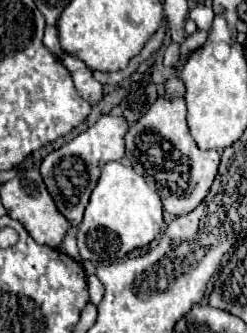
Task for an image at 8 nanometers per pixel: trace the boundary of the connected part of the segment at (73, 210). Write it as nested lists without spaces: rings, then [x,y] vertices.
[[[101,115],[95,125],[91,125],[87,131],[79,133],[75,139],[71,139],[69,143],[65,143],[63,147],[51,151],[43,163],[41,163],[41,175],[43,181],[47,185],[49,195],[53,197],[57,209],[61,211],[61,215],[71,223],[71,229],[67,231],[67,235],[63,237],[63,241],[59,243],[59,251],[63,251],[65,255],[73,257],[75,261],[81,261],[79,257],[79,249],[75,245],[75,231],[77,225],[83,219],[83,211],[85,205],[89,203],[89,195],[93,191],[93,187],[97,185],[101,167],[107,161],[121,161],[125,155],[125,141],[123,135],[127,131],[127,121],[125,117],[113,117],[113,115]]]

